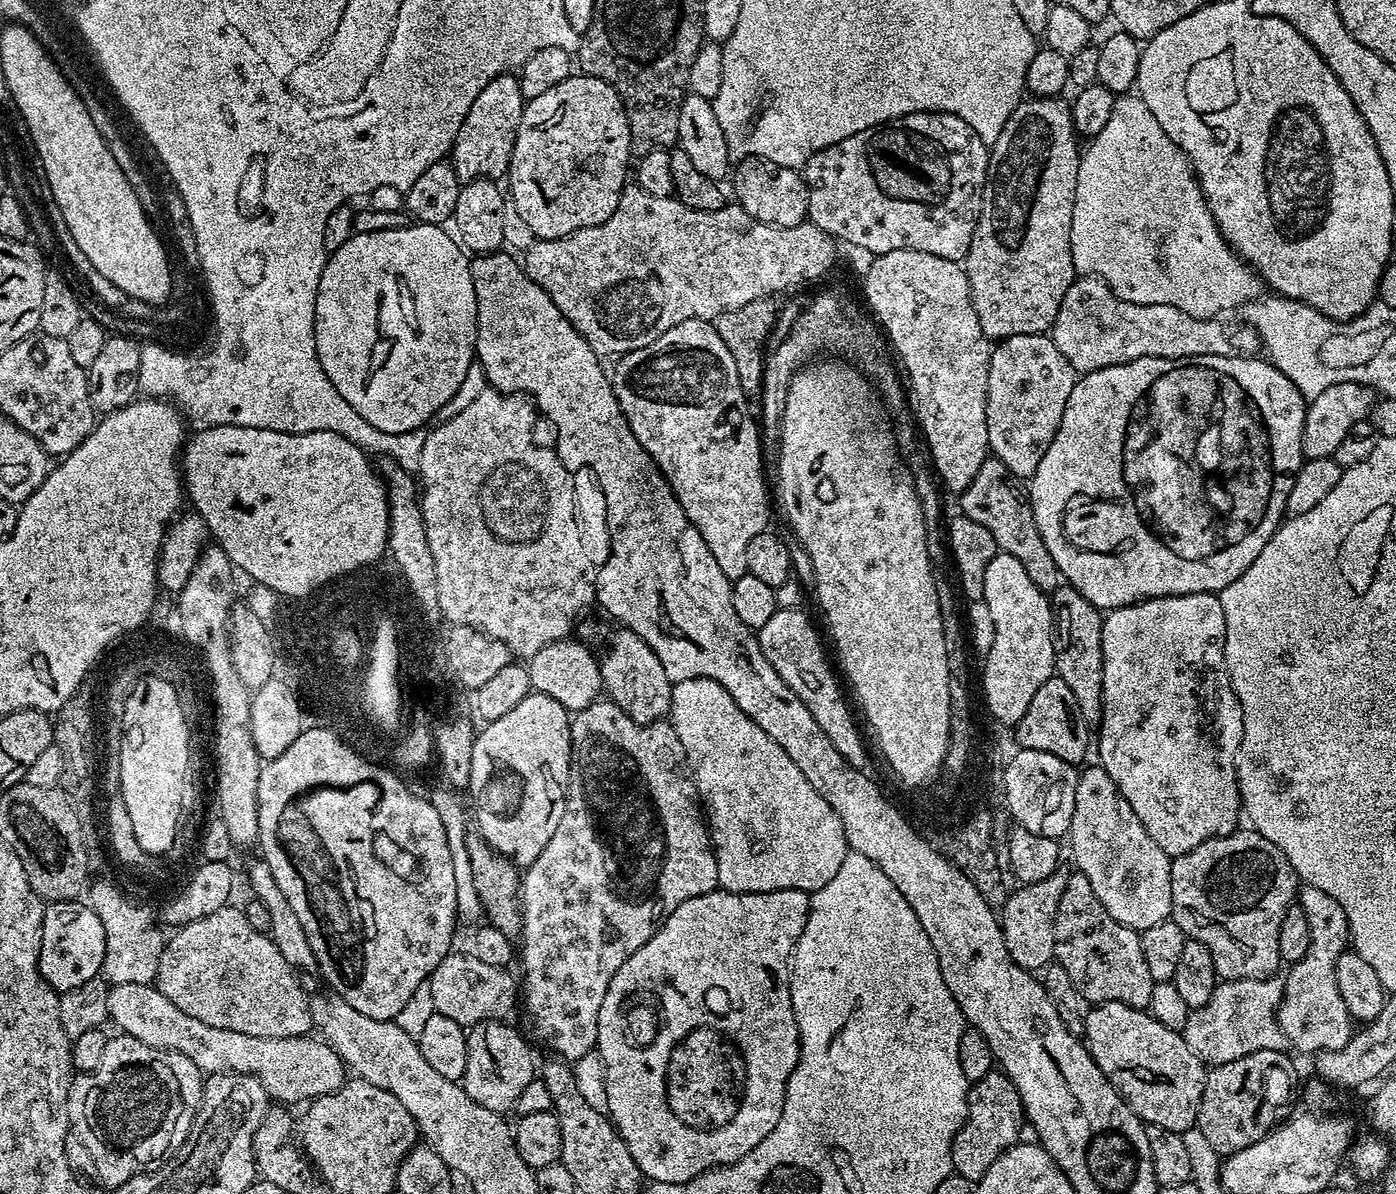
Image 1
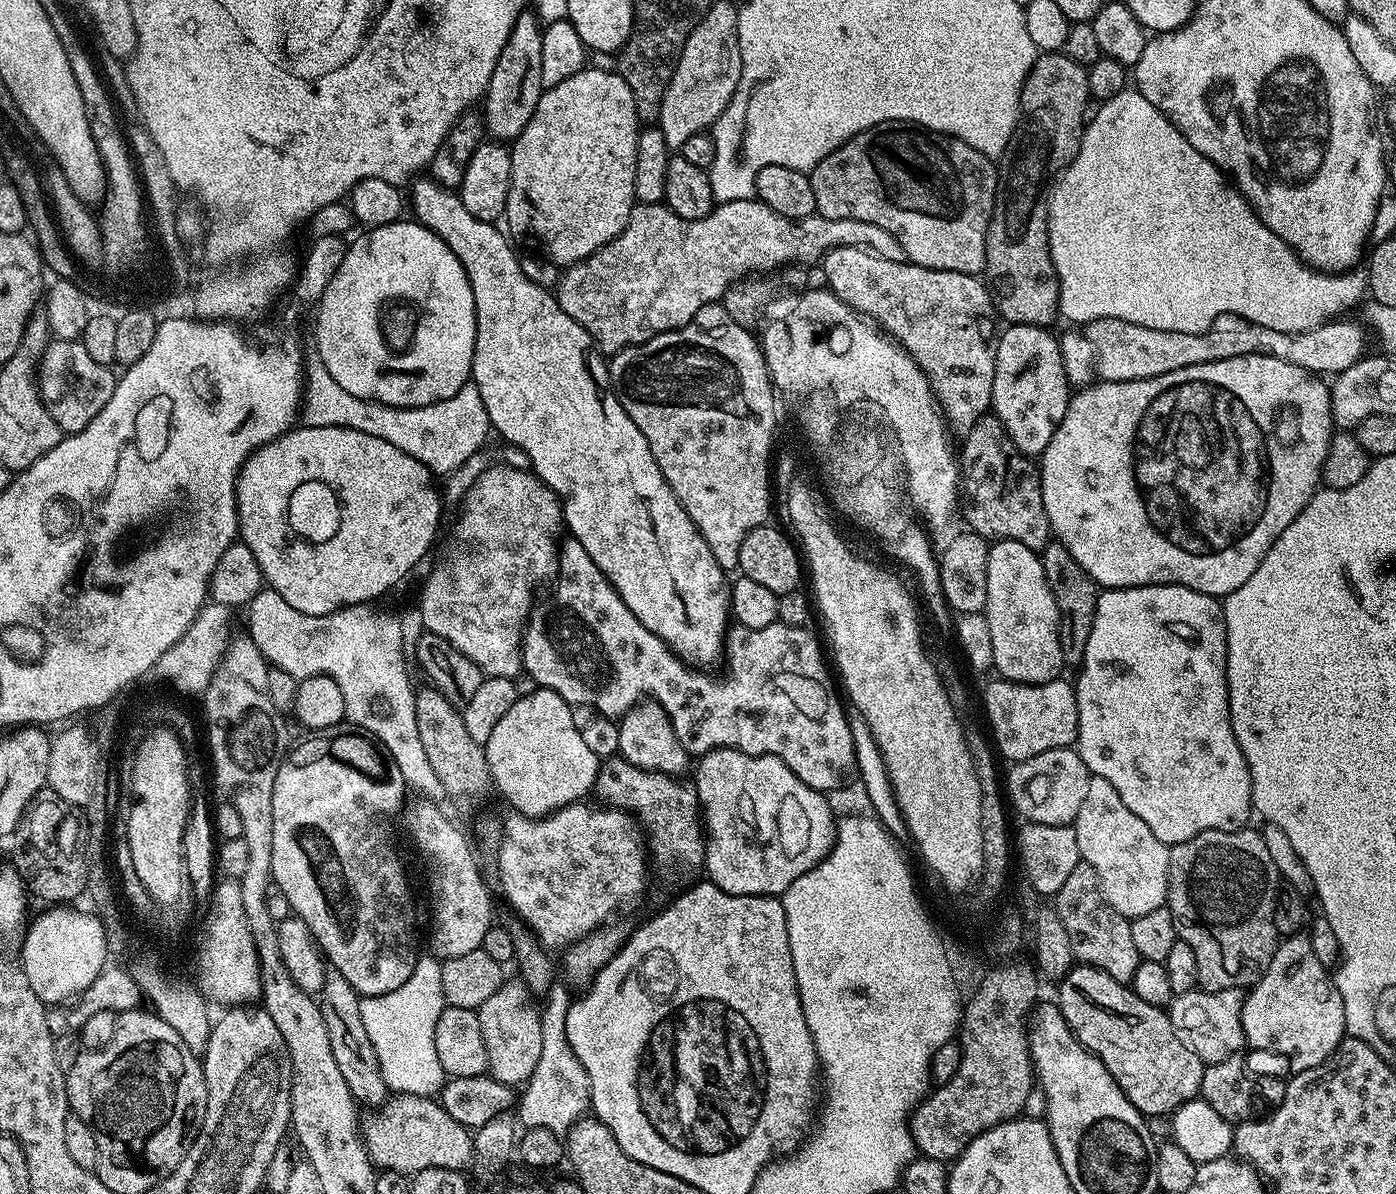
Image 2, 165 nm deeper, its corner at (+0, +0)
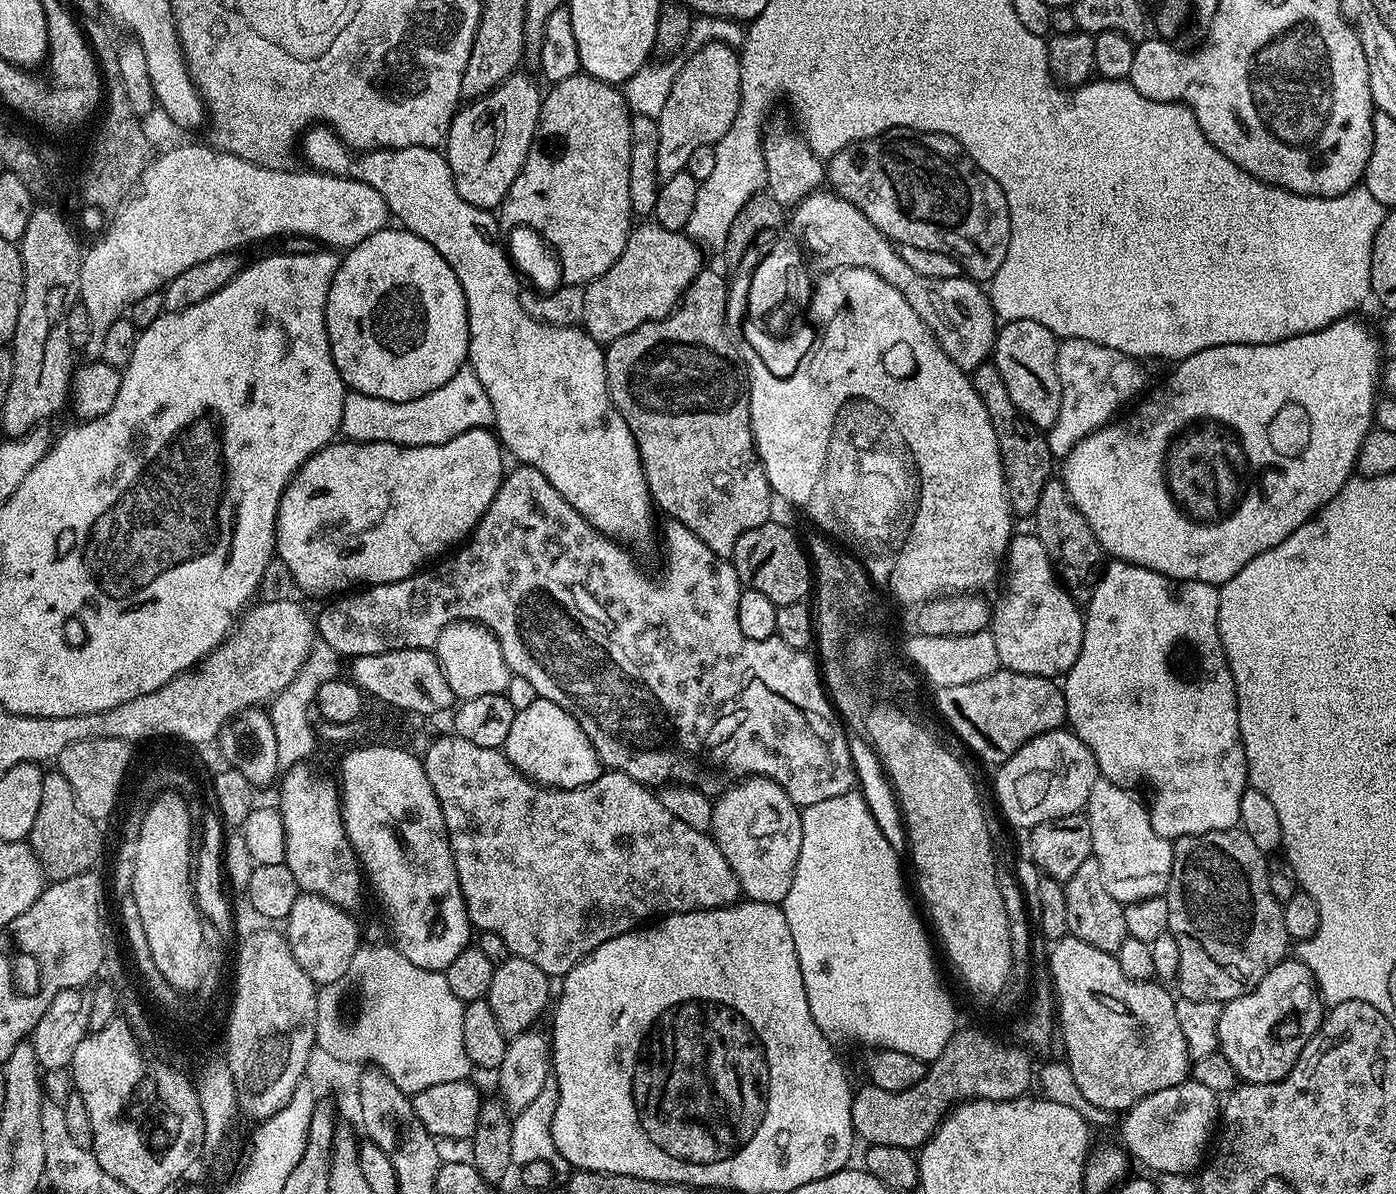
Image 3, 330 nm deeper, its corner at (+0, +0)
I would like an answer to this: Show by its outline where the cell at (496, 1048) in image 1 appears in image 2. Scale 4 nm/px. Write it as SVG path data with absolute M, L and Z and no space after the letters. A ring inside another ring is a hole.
M508 978L482 1002L478 1011L482 1038L486 1042L487 1075L509 1086L523 1085L534 1073L542 1051L541 1009L537 997L523 980Z

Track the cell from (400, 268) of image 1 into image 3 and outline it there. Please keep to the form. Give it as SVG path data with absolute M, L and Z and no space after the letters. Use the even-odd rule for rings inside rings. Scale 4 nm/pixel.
M400 226L370 234L370 238L347 249L343 256L337 263L326 302L326 330L334 366L338 366L345 385L351 391L390 402L422 398L445 386L468 359L466 298L446 258L430 242Z

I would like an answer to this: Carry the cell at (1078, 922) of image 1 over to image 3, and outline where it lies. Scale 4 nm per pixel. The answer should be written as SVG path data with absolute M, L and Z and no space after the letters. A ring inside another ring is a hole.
M1091 856L1082 862L1082 867L1068 880L1063 881L1066 894L1066 922L1068 935L1082 942L1090 942L1090 946L1098 946L1098 950L1115 953L1122 942L1129 936L1126 930L1126 914L1124 905L1106 890L1106 878L1102 878L1102 866L1098 866L1098 858Z

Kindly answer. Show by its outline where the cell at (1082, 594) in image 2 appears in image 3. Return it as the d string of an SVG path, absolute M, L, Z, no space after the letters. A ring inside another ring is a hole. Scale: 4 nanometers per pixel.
M1053 478L1042 486L1042 494L1038 498L1038 506L1034 513L1035 520L1034 534L1046 546L1048 556L1064 587L1072 593L1077 604L1087 605L1088 599L1096 589L1096 583L1100 580L1106 556L1094 530L1090 530L1090 522L1086 522L1083 514L1072 504L1063 479Z

